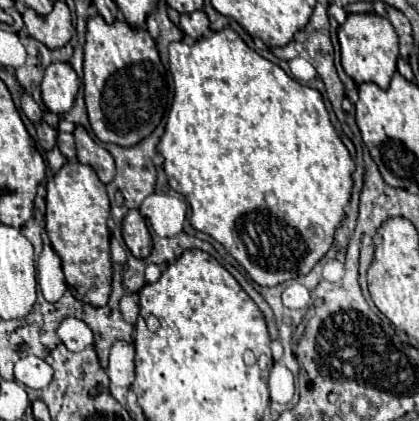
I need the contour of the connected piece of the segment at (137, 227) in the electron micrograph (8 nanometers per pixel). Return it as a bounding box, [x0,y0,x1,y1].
[122,209,152,259]

